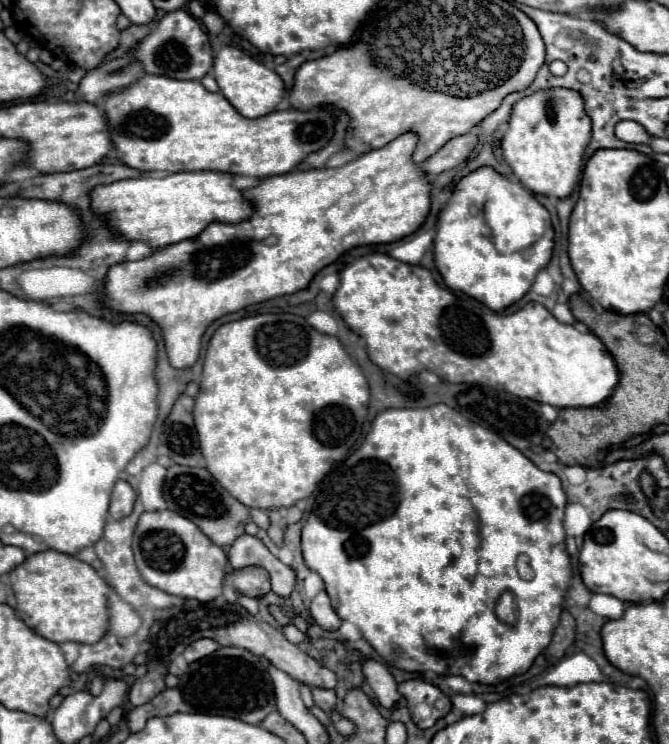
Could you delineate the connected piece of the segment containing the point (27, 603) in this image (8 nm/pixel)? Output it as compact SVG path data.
M46 550L28 556L22 566L16 566L10 572L10 582L16 594L18 618L28 628L36 628L38 636L56 644L70 640L94 644L108 632L108 598L114 588L90 564L69 554Z

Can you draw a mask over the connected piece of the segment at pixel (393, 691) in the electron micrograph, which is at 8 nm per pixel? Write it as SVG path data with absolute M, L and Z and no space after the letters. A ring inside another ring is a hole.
M364 660L362 662L362 674L366 678L366 682L370 684L370 688L374 690L380 706L384 708L392 708L398 700L398 684L392 678L392 674L388 672L388 668L382 662L376 660Z

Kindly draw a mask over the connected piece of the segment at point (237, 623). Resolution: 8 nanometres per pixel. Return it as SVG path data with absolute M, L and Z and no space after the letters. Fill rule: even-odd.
M222 596L212 600L212 602L196 602L196 600L186 600L182 608L172 610L176 614L158 620L148 636L146 642L146 654L148 654L148 674L144 678L138 678L132 688L130 688L130 702L132 706L140 706L146 704L150 698L154 698L156 694L160 694L166 686L164 686L164 676L168 674L168 664L186 650L186 646L198 638L214 638L220 646L240 646L250 650L256 656L264 656L270 660L270 664L274 664L278 670L286 672L290 678L294 678L296 682L308 684L308 686L316 686L316 688L334 688L336 686L336 674L322 666L320 662L316 662L312 656L308 656L306 652L302 652L296 644L288 642L284 638L284 634L276 628L272 628L266 622L256 620L252 614L248 614L248 610L244 610L240 604L228 604Z

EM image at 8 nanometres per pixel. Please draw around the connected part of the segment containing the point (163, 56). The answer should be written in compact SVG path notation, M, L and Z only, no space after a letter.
M174 10L166 14L156 24L156 28L136 44L134 58L142 64L146 74L168 76L176 80L202 80L214 64L208 34L202 30L200 22L186 10Z

